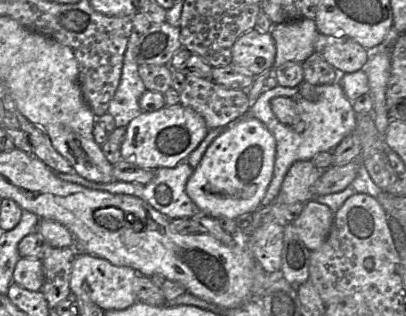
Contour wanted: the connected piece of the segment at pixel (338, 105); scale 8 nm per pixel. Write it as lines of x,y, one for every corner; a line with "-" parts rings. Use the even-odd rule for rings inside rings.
337,84
315,86
317,100
308,101
298,95
298,87
276,86
260,94
255,103
249,108
247,115
261,121
276,141
276,154
271,182
267,188
260,206
271,204
279,193
283,179
289,168
299,162
312,158
317,153
334,150
343,139
355,132
356,116
358,114
372,114
372,98
368,93
351,102
343,89
-
276,97
295,98
297,113
304,123
304,131
296,133
291,126
284,125
274,116
270,102

